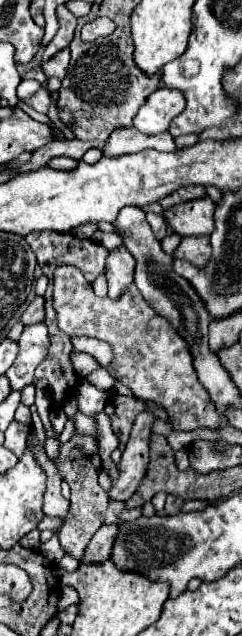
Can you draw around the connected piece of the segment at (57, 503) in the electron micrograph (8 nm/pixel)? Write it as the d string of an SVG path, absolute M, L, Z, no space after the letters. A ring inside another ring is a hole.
M35 431L29 433L27 447L33 447L33 455L37 455L37 463L41 463L41 467L47 475L47 485L45 485L45 495L43 495L43 513L65 519L65 515L69 511L69 503L61 497L61 477L57 475L57 467L51 465L51 459L43 451Z

